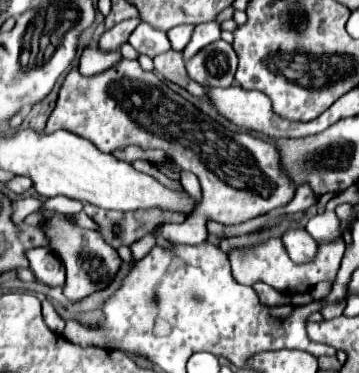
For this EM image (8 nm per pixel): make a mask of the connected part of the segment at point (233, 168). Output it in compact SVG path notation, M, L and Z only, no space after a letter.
M122 59L112 69L106 69L96 77L84 77L80 75L78 67L72 67L60 87L56 107L46 121L44 133L68 129L80 137L94 141L96 147L102 149L104 153L114 153L116 149L126 149L128 145L136 145L142 149L162 149L164 153L168 153L168 157L176 161L184 171L192 171L200 179L202 201L184 223L180 225L168 223L158 229L158 235L168 241L196 245L208 237L206 229L208 221L216 221L222 225L238 225L256 219L260 215L266 215L272 209L288 205L296 193L296 185L292 185L292 181L284 177L284 169L280 169L280 153L276 153L276 149L270 143L256 139L248 133L232 133L226 127L220 129L216 127L218 127L216 121L200 113L190 101L186 101L178 93L170 91L166 83L160 81L154 73L144 71L138 65L138 61Z

